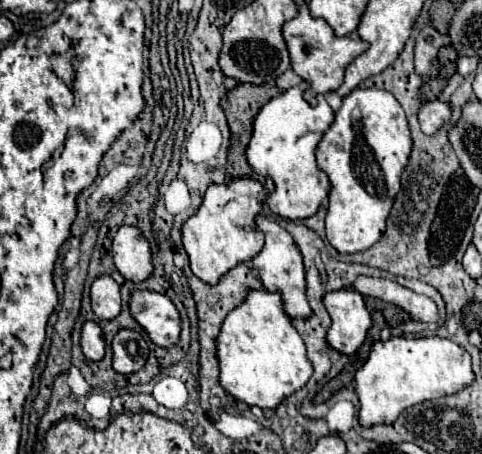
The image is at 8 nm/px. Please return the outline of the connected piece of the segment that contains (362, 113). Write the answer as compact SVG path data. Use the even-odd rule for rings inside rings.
M356 88L344 98L334 124L326 130L316 150L318 168L328 174L332 184L326 236L340 254L368 250L382 238L410 150L412 136L406 114L388 90ZM358 140L362 140L362 148L358 148Z

